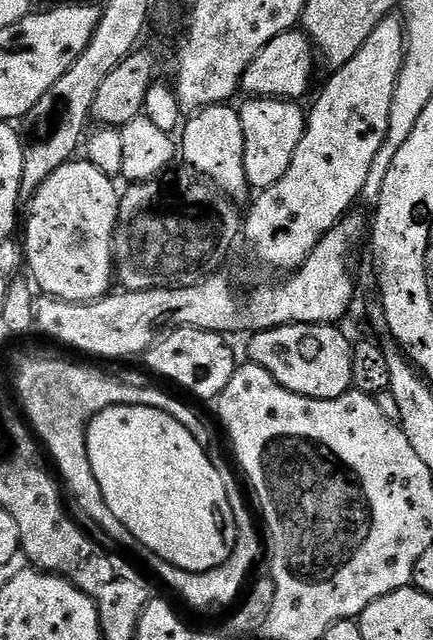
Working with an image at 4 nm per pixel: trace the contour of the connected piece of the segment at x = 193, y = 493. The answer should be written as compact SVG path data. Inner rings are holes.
M114 406L102 410L89 422L86 443L90 466L94 470L94 478L98 478L98 486L102 486L102 498L106 498L106 506L110 506L114 518L118 518L118 522L122 522L122 526L126 526L126 530L135 538L141 549L144 547L146 551L153 552L151 555L155 559L170 562L170 566L178 566L182 570L197 574L214 572L228 561L234 543L234 521L230 498L226 494L226 486L222 483L222 474L218 474L218 470L214 470L214 466L210 462L208 449L203 448L196 441L194 434L190 434L190 430L186 430L186 426L182 426L182 422L174 422L174 418L170 418L170 414L166 414L162 410L154 410L150 406Z

